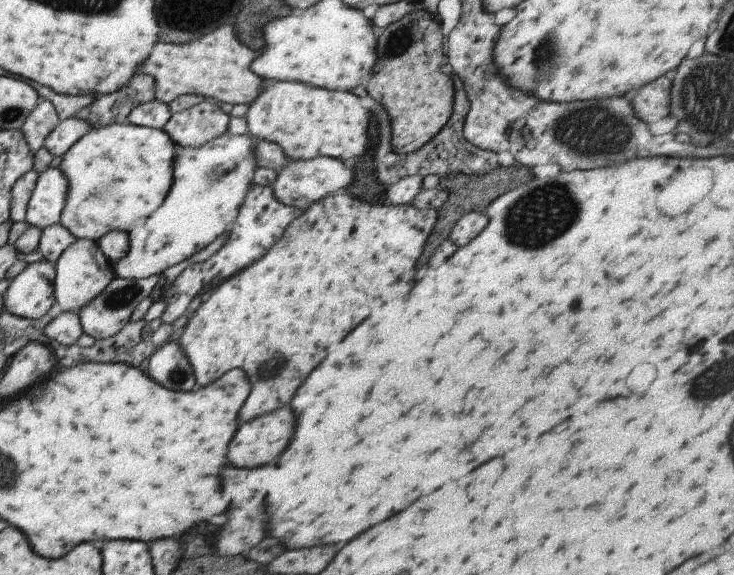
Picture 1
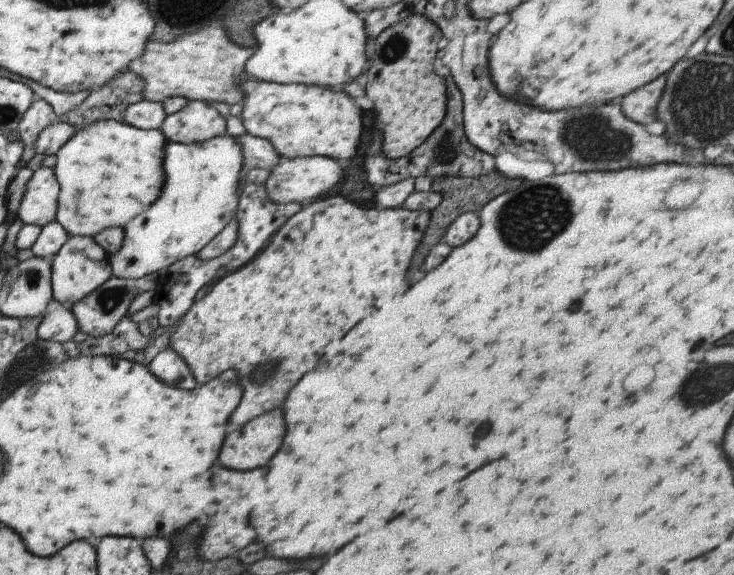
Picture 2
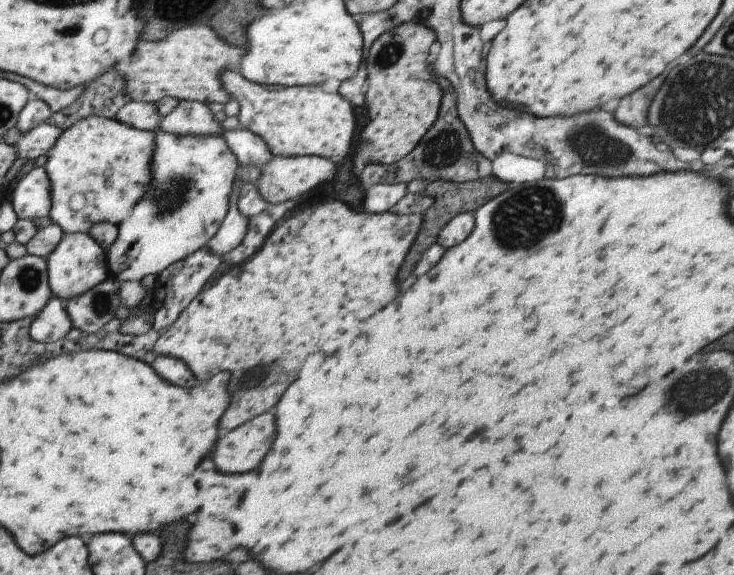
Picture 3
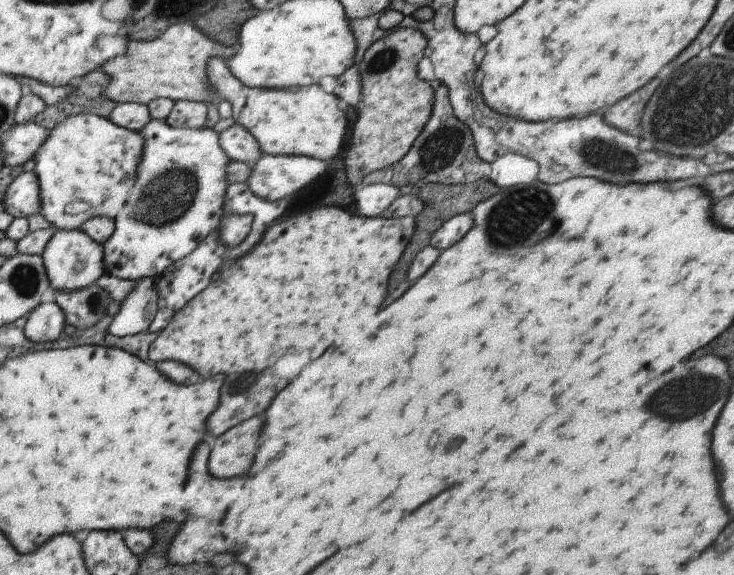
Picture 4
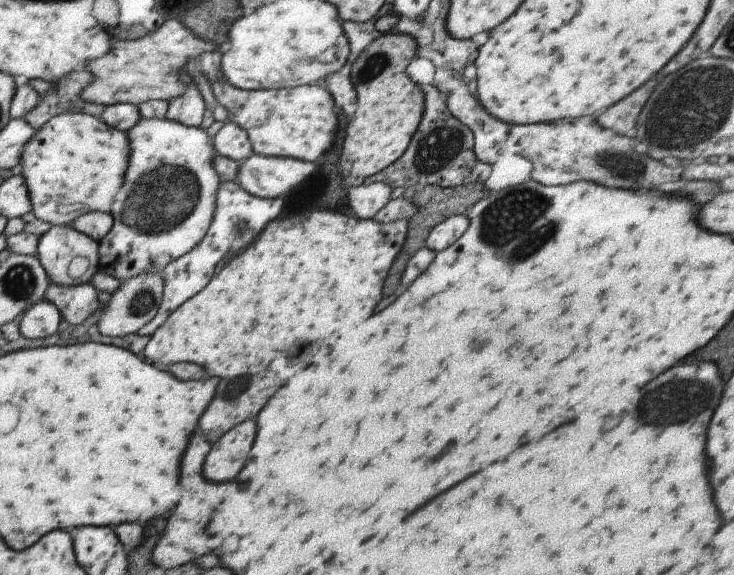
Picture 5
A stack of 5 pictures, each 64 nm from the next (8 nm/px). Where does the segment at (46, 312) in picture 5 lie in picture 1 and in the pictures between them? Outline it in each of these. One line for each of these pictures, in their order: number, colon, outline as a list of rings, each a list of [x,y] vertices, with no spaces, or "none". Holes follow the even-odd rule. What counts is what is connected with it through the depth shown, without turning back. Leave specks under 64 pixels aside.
1: [[[53,310],[53,318],[43,328],[43,336],[61,344],[61,346],[75,346],[75,342],[81,334],[83,332],[81,332],[79,318],[77,318],[75,312]]]
2: [[[53,302],[41,318],[43,320],[41,320],[37,332],[39,332],[39,338],[47,340],[47,342],[59,342],[59,344],[71,342],[73,334],[79,330],[73,310],[69,306],[57,304],[57,302]]]
3: [[[51,298],[31,320],[29,338],[37,344],[55,344],[57,340],[65,340],[65,336],[73,330],[65,306],[61,300]]]
4: [[[47,302],[35,306],[23,324],[23,334],[29,342],[53,342],[59,336],[63,336],[63,326],[65,326],[65,316],[59,310],[59,304]]]

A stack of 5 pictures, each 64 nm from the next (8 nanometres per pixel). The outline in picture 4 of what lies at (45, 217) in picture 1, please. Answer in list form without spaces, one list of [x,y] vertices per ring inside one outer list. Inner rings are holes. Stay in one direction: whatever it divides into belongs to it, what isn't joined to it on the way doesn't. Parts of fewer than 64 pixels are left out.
[[[25,172],[11,180],[3,194],[3,208],[11,218],[27,218],[31,214],[39,214],[39,184],[35,172]]]

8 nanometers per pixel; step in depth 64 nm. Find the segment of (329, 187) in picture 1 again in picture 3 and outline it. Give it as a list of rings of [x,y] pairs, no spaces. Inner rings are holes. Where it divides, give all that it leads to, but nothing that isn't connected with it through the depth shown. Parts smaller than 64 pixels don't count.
[[[273,156],[271,162],[263,170],[257,170],[255,184],[257,184],[263,200],[267,200],[269,204],[283,204],[289,200],[295,202],[297,198],[303,198],[305,194],[309,194],[309,190],[331,180],[333,176],[335,176],[335,166],[327,158],[321,158],[321,156],[295,156],[295,158]]]

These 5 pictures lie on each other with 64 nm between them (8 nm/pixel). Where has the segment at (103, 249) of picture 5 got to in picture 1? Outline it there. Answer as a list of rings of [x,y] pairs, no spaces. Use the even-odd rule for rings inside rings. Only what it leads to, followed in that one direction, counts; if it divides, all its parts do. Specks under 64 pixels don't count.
[[[223,134],[215,140],[209,140],[207,144],[201,144],[197,148],[181,148],[181,146],[173,146],[175,148],[175,156],[173,156],[173,168],[171,168],[171,188],[167,192],[167,196],[163,198],[163,202],[157,206],[157,210],[153,210],[145,220],[137,222],[133,226],[133,230],[127,232],[127,254],[113,262],[113,274],[115,278],[121,280],[143,280],[149,276],[161,276],[167,268],[177,266],[183,260],[189,260],[193,254],[201,252],[207,244],[211,244],[219,234],[225,232],[227,226],[233,226],[239,218],[237,218],[237,210],[249,190],[249,186],[253,184],[253,172],[255,172],[255,156],[253,146],[255,138],[251,138],[249,134]]]

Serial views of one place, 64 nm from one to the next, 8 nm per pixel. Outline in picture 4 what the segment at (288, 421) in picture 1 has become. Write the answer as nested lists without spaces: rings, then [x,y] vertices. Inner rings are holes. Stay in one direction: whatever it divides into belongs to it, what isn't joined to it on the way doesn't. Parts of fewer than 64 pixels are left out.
[[[255,416],[215,438],[209,454],[209,474],[215,478],[245,474],[253,462],[261,430],[263,416]]]

